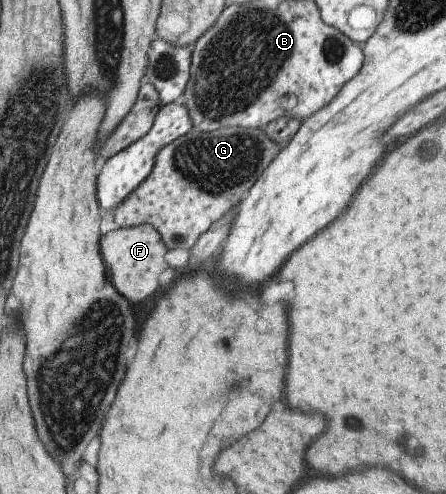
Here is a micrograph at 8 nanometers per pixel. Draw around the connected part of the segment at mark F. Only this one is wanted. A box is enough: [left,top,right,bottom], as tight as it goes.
[100,224,168,303]

